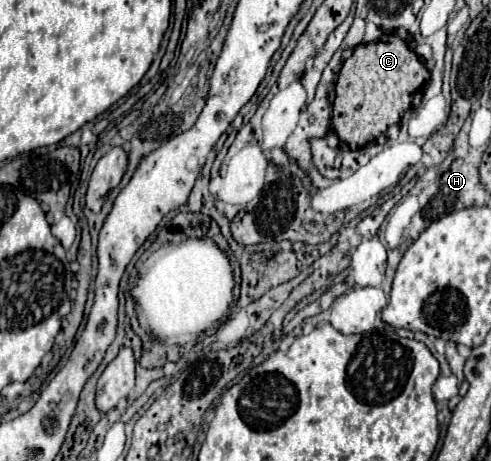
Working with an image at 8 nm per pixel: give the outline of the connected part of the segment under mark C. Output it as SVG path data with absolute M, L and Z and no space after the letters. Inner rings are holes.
M386 35L374 43L366 43L366 45L358 45L354 49L354 53L342 63L342 69L338 73L338 81L336 81L336 99L334 99L334 107L332 107L332 127L334 133L338 135L338 139L348 145L350 149L358 149L364 147L366 143L374 141L378 135L386 133L386 129L390 125L400 123L402 115L410 109L414 93L430 79L430 73L426 69L426 65L420 61L420 57L410 51L410 47L396 35Z

